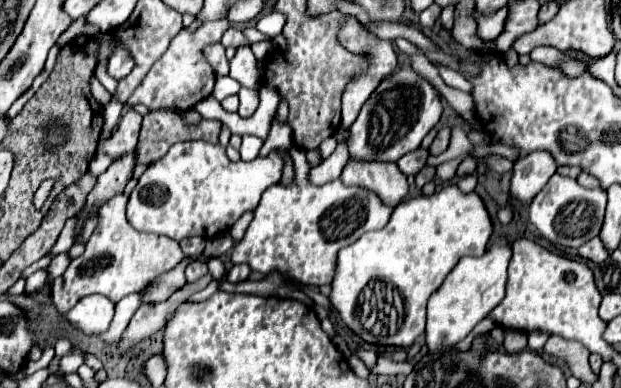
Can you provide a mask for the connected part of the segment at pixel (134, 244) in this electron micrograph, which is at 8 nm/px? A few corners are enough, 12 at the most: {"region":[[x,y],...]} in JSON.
{"region":[[128,196],[98,210],[82,256],[52,282],[60,318],[84,294],[114,302],[182,258],[176,240],[134,230]]}

